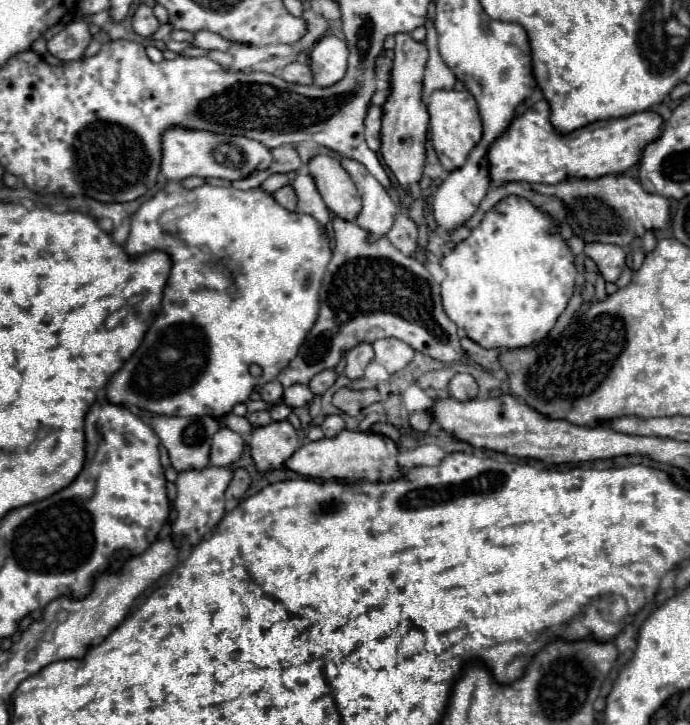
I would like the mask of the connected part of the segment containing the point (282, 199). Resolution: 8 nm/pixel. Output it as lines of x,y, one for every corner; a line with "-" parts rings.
292,185
280,187
280,191
274,193
274,199
276,199
282,207
286,207
288,211
294,211
294,209
296,209
296,193
294,193
294,187
292,187

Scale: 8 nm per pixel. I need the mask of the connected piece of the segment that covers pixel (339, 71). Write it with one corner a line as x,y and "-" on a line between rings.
326,35
322,37
310,53
310,69
316,85
330,87
346,75
348,65
348,45
346,41

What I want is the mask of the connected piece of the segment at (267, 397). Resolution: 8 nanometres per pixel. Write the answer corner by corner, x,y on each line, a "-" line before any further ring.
270,381
270,383
266,383
266,385
260,389
262,401
266,401
266,403
270,403
270,405
282,403
282,393
284,393
284,387
282,387
278,381

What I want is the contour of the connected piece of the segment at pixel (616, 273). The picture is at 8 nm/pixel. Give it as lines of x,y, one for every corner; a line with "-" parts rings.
588,243
584,255
592,257
598,265
598,271
606,281
618,281
622,269
626,267
626,249
612,247
610,243

